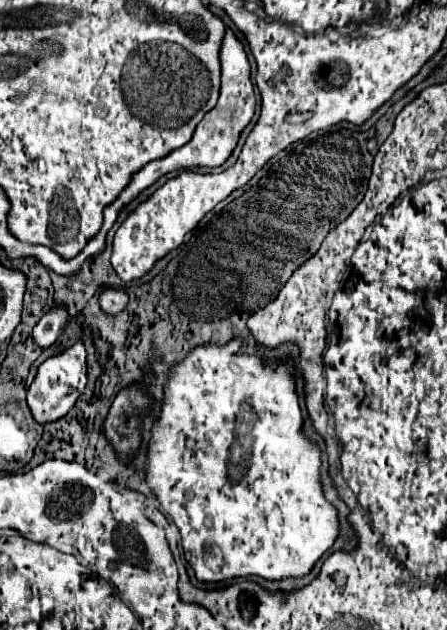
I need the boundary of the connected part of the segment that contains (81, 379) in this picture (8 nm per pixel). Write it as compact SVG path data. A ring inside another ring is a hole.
M75 343L77 347L71 347L59 355L49 357L45 363L41 363L39 373L33 381L33 385L29 387L27 393L27 405L31 409L31 415L37 423L45 425L51 421L57 421L61 417L65 417L73 405L77 403L77 399L81 397L85 383L87 383L87 363L85 363L85 349L81 347L83 343Z

